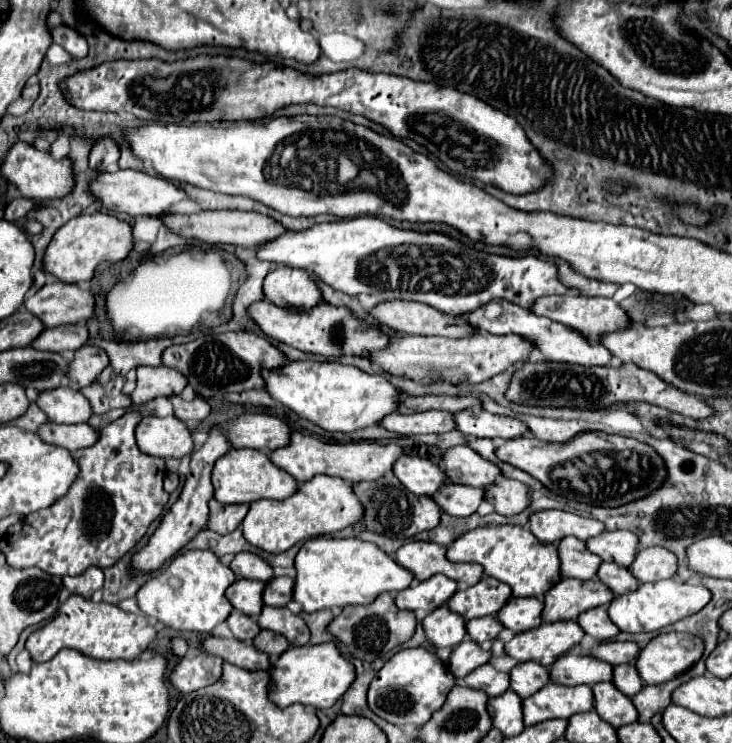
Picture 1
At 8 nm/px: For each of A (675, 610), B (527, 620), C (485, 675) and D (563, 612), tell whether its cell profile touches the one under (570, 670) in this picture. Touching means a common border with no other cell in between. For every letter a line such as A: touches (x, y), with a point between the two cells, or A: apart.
A: apart
B: apart
C: apart
D: apart

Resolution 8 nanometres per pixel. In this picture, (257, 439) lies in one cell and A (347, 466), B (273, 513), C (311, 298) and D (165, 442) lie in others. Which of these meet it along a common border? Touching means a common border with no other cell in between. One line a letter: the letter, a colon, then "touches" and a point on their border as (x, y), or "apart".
A: touches (283, 446)
B: apart
C: apart
D: apart

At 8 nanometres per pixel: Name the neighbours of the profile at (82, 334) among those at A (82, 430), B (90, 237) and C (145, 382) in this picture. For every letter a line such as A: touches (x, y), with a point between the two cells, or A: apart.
A: apart
B: apart
C: apart

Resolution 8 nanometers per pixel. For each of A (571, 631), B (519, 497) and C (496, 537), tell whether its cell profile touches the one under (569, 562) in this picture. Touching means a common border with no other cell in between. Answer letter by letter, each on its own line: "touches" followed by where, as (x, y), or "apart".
A: apart
B: apart
C: touches (559, 561)

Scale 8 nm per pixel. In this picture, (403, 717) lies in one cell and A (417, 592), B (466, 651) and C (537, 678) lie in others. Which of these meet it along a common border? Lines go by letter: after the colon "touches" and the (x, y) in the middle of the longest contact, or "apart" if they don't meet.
A: apart
B: touches (452, 673)
C: apart

